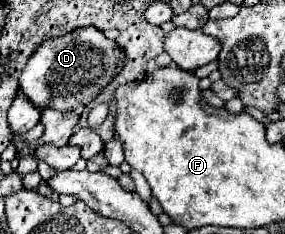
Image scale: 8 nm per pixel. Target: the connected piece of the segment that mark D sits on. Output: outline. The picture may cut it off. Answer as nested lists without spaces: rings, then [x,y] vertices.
[[[91,26],[75,28],[65,36],[43,42],[27,60],[27,66],[19,76],[19,84],[21,92],[41,110],[81,110],[91,100],[95,100],[99,92],[121,72],[123,64],[125,52],[115,40],[109,40],[101,30]]]

